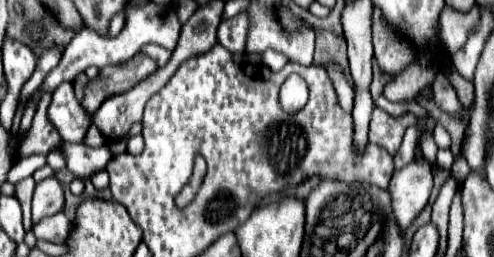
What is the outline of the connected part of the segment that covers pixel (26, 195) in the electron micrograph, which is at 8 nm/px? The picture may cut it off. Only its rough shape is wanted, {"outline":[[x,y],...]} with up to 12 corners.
{"outline":[[34,178],[16,184],[16,198],[24,212],[24,228],[30,230],[30,200]]}

